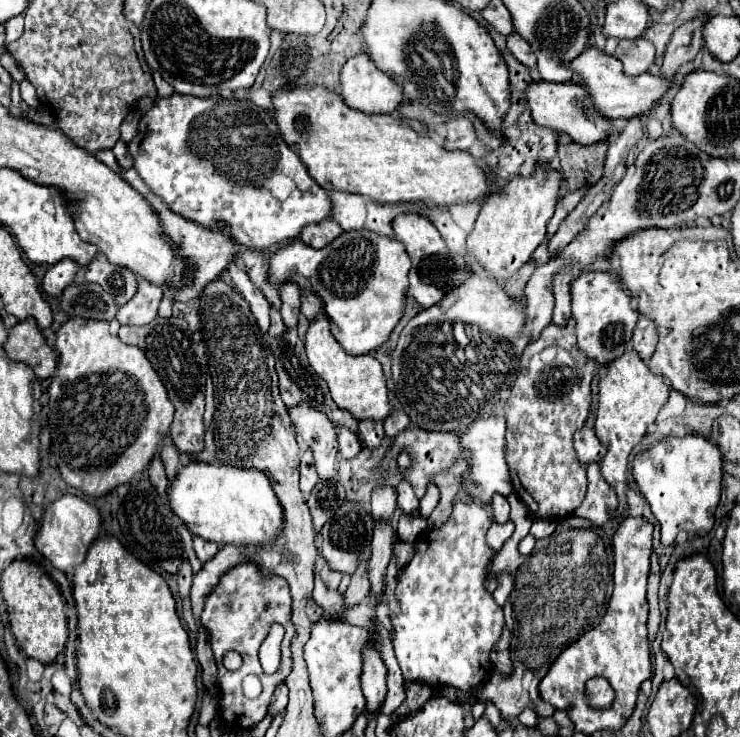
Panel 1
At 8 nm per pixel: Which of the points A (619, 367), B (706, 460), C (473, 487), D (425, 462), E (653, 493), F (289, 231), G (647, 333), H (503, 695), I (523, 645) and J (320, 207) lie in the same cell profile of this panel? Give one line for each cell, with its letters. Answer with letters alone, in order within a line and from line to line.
A
B E
C
D
F J
G
H I

